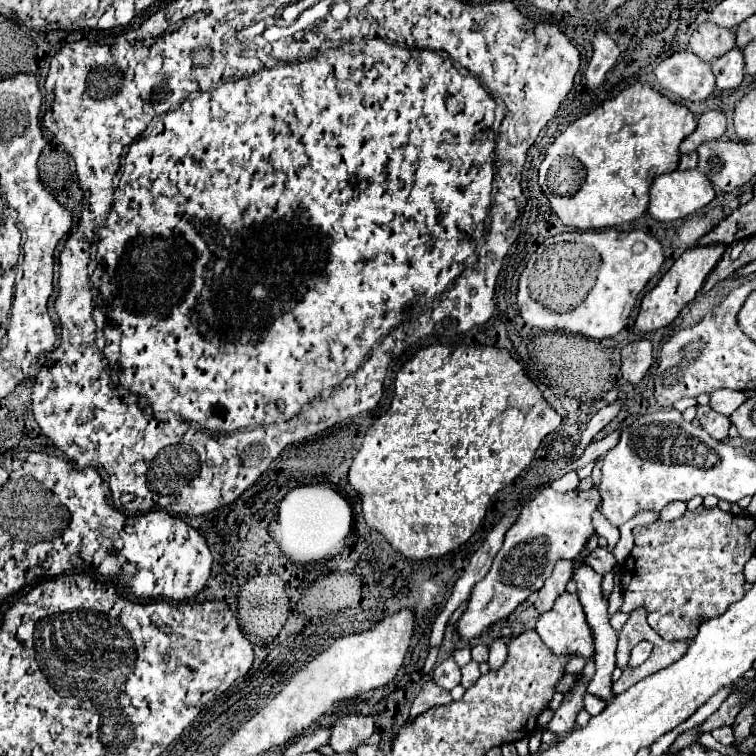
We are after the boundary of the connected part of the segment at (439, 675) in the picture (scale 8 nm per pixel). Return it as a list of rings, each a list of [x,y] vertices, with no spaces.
[[[446,659],[444,663],[440,663],[434,673],[432,673],[432,679],[444,687],[444,689],[454,689],[458,683],[460,683],[460,667],[454,663],[454,659]]]

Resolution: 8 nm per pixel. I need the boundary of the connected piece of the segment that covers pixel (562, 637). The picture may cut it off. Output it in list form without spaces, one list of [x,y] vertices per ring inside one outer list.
[[[564,593],[556,599],[554,607],[546,613],[540,615],[538,623],[536,623],[536,631],[538,635],[542,637],[542,641],[556,653],[556,655],[568,655],[568,653],[576,653],[580,657],[588,658],[591,662],[591,666],[585,666],[585,670],[581,672],[581,675],[588,685],[595,674],[595,663],[592,659],[592,653],[594,653],[594,643],[590,639],[590,629],[588,629],[588,623],[586,623],[586,615],[584,615],[584,609],[578,601],[578,595],[574,593]]]

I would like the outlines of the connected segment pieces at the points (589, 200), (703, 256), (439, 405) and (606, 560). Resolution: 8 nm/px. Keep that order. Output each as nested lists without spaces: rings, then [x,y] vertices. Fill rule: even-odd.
[[[632,85],[602,107],[580,117],[548,147],[540,165],[540,189],[548,197],[554,213],[568,227],[578,231],[606,229],[638,219],[648,209],[648,189],[652,181],[678,167],[678,147],[696,129],[696,117],[678,103],[672,103],[650,85]]]
[[[708,245],[708,247],[694,247],[686,253],[682,253],[676,263],[668,269],[668,273],[658,281],[658,285],[644,295],[638,317],[634,321],[634,333],[652,333],[656,329],[668,327],[678,313],[696,297],[696,293],[700,291],[706,275],[714,269],[714,265],[718,263],[718,259],[724,253],[724,245]]]
[[[430,345],[424,351],[418,351],[396,375],[396,389],[394,389],[394,399],[390,409],[386,411],[386,415],[382,415],[366,433],[360,451],[356,453],[348,479],[352,489],[358,493],[360,501],[362,501],[362,511],[364,511],[364,519],[368,523],[370,529],[378,531],[380,535],[384,535],[384,539],[396,549],[400,551],[406,559],[432,559],[432,557],[442,557],[454,549],[458,549],[462,543],[466,543],[474,531],[480,527],[480,523],[486,517],[488,505],[492,495],[496,495],[500,489],[504,489],[506,485],[510,485],[534,459],[534,453],[540,445],[540,441],[552,433],[562,417],[544,401],[540,389],[528,379],[528,375],[524,373],[522,365],[518,361],[514,361],[506,349],[500,347],[450,347],[450,345]]]
[[[598,547],[596,551],[592,551],[588,557],[586,557],[588,565],[592,565],[592,569],[600,575],[606,575],[608,571],[612,571],[612,567],[616,565],[616,559],[612,555],[610,549],[604,549],[604,547]]]

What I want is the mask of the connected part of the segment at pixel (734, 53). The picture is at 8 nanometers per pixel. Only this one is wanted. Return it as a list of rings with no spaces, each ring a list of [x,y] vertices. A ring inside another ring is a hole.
[[[738,47],[722,55],[712,63],[712,71],[716,75],[716,87],[720,91],[736,89],[744,79],[744,57]]]

